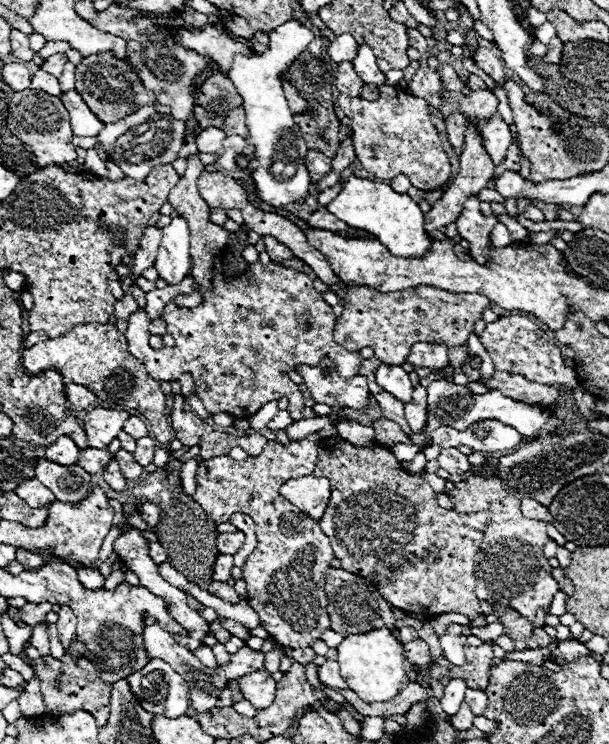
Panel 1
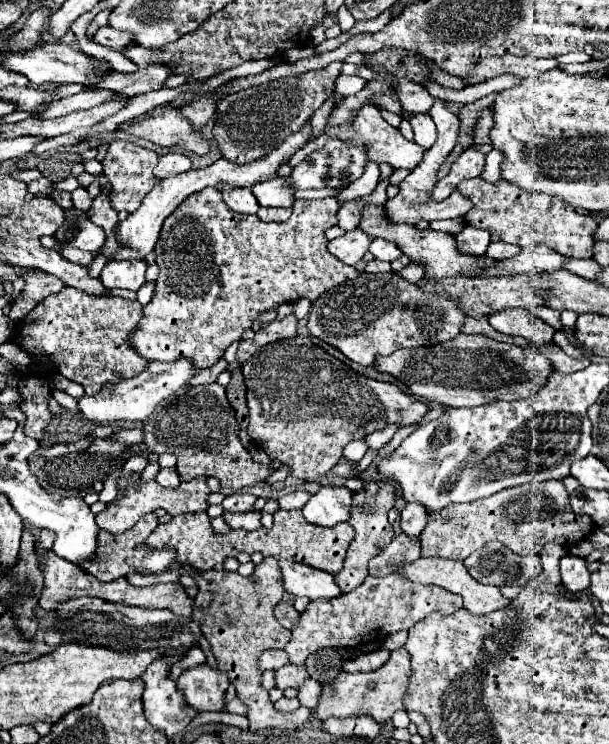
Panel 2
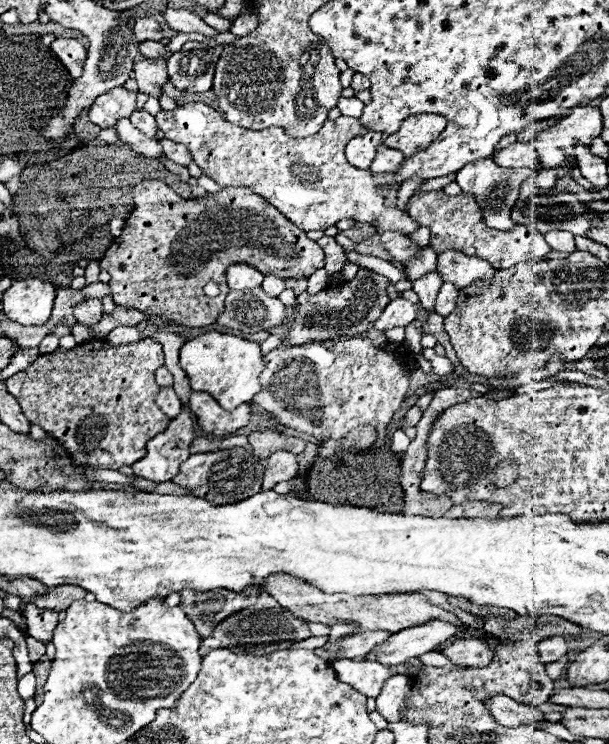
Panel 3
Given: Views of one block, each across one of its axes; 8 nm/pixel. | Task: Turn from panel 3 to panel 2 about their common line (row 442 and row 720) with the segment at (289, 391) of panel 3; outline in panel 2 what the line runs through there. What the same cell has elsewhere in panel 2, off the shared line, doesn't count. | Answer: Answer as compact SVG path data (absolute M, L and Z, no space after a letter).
M398 648L392 652L390 660L368 674L348 674L340 672L340 676L334 680L332 686L324 686L320 702L316 706L316 718L350 718L350 716L370 716L376 722L390 720L394 712L404 710L404 694L408 690L412 668L410 668L410 654L404 648Z

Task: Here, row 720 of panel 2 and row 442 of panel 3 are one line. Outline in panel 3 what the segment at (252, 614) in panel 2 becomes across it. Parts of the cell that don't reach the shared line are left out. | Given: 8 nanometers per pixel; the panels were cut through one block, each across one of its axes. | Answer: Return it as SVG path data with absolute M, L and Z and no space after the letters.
M274 430L252 432L248 436L248 442L250 442L256 458L268 458L270 452L278 452L278 450L288 450L288 452L300 454L306 446L304 440L294 438L294 436L286 436L286 434L274 432Z

